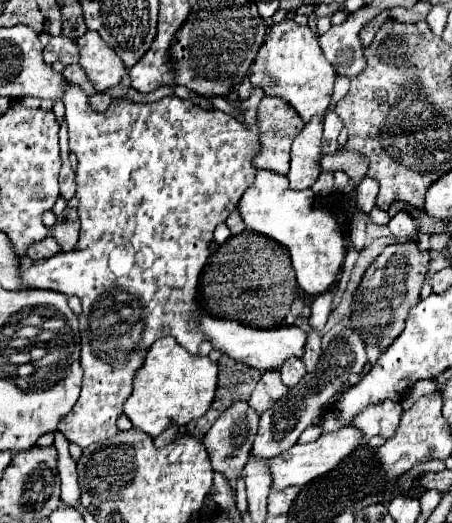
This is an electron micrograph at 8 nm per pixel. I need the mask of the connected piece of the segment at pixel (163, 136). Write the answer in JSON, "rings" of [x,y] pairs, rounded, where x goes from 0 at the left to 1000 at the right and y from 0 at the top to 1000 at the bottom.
{"rings":[[[146,163],[146,178],[142,178],[142,201],[146,201],[146,235],[150,235],[150,262],[155,262],[155,289],[168,296],[173,304],[173,323],[168,323],[168,377],[177,384],[173,396],[173,411],[181,423],[181,438],[177,438],[177,461],[168,468],[164,480],[137,480],[111,495],[102,495],[93,507],[66,507],[62,514],[44,518],[44,533],[49,545],[58,553],[102,553],[102,556],[128,556],[142,564],[168,564],[181,576],[181,598],[177,598],[177,641],[181,641],[181,706],[186,706],[186,728],[181,728],[181,751],[177,763],[168,767],[168,774],[159,778],[159,790],[150,790],[137,805],[133,805],[133,824],[137,832],[155,843],[168,847],[177,859],[190,859],[204,847],[230,843],[248,832],[261,828],[257,805],[270,793],[270,778],[274,767],[292,755],[292,725],[301,717],[301,709],[319,698],[319,683],[327,675],[327,667],[336,663],[336,656],[354,644],[381,641],[389,644],[394,656],[403,656],[412,667],[420,667],[420,675],[429,679],[460,679],[469,671],[469,656],[456,648],[456,641],[442,633],[442,610],[438,610],[438,572],[434,572],[434,545],[438,545],[438,530],[447,511],[456,507],[460,491],[465,491],[465,465],[473,461],[473,438],[478,430],[496,426],[500,415],[522,400],[535,369],[558,354],[562,346],[562,315],[558,304],[571,293],[571,235],[566,235],[566,205],[571,193],[584,185],[584,178],[562,166],[553,189],[535,193],[531,201],[531,231],[473,208],[473,212],[456,212],[442,208],[438,201],[429,201],[425,193],[407,193],[394,185],[363,185],[345,197],[301,197],[288,189],[248,189],[243,205],[230,216],[212,216],[199,208],[190,178],[173,166],[173,163]]]}

